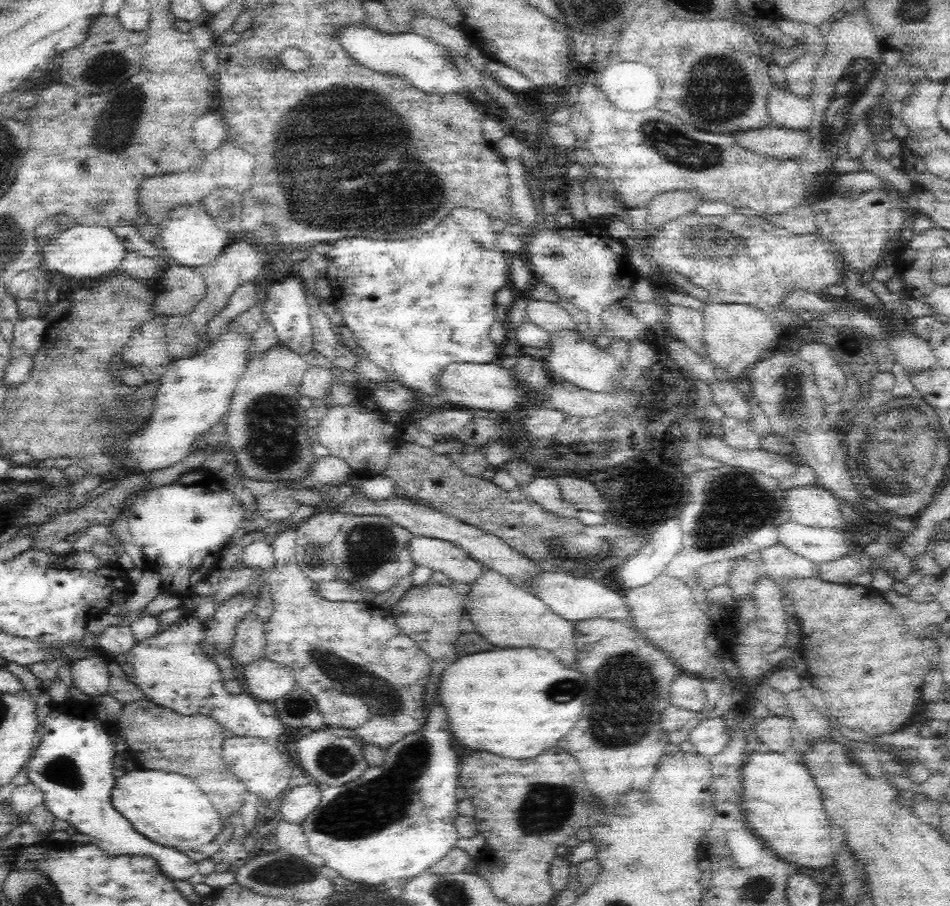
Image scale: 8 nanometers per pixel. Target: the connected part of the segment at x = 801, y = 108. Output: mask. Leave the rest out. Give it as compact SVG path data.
M775 87L767 101L771 126L804 131L810 127L814 116L814 105L810 98Z

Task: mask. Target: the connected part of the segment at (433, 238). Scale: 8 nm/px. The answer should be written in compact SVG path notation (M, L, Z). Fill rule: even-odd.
M452 215L444 217L434 230L424 233L416 238L401 239L367 239L364 237L346 237L337 240L332 244L331 249L325 254L324 272L328 275L330 287L332 287L332 303L342 314L344 326L348 327L353 333L354 339L360 347L365 350L366 357L376 366L386 372L390 381L399 383L413 392L416 404L424 404L434 395L443 394L437 389L437 376L449 364L452 363L474 363L486 364L496 362L501 356L501 347L498 347L490 339L490 326L494 324L496 315L494 305L496 304L496 292L506 286L511 286L510 278L510 258L508 254L497 247L484 247L474 241L470 234L466 233Z

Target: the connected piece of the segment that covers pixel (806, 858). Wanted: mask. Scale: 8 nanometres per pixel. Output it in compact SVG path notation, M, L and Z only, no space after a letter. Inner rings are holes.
M758 749L746 756L741 778L742 806L744 806L743 811L746 812L748 828L754 828L760 834L760 836L758 834L756 836L762 842L766 842L766 846L778 858L806 866L806 868L826 868L826 866L834 864L834 856L832 856L832 848L830 848L830 842L832 842L830 840L830 826L828 826L830 822L826 820L828 816L824 812L824 806L822 806L820 790L818 790L816 782L812 780L806 766L802 766L800 762L788 762L785 753L778 751L762 753Z

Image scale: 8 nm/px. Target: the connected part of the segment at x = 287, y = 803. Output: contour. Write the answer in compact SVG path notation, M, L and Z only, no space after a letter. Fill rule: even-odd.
M292 785L287 793L281 796L280 802L280 818L292 824L300 824L304 822L304 818L318 806L320 802L320 788L312 786Z

